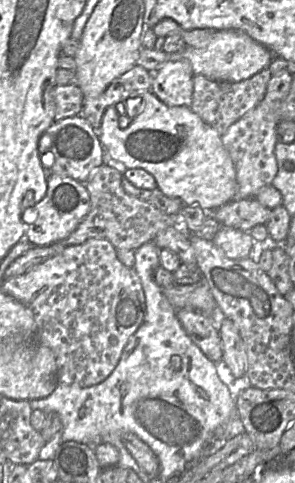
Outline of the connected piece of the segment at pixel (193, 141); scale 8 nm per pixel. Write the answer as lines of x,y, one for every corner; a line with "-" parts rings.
151,91
141,92
138,96
130,101
131,104
138,103
138,106
130,113
132,117
126,117
128,121
122,121
122,116
119,116
114,106
105,110
98,130
105,154
121,162
127,169
140,168
147,171
155,178
157,188
164,195
178,199
185,205
213,211
234,200
237,192
236,169
220,133
189,107
168,106

